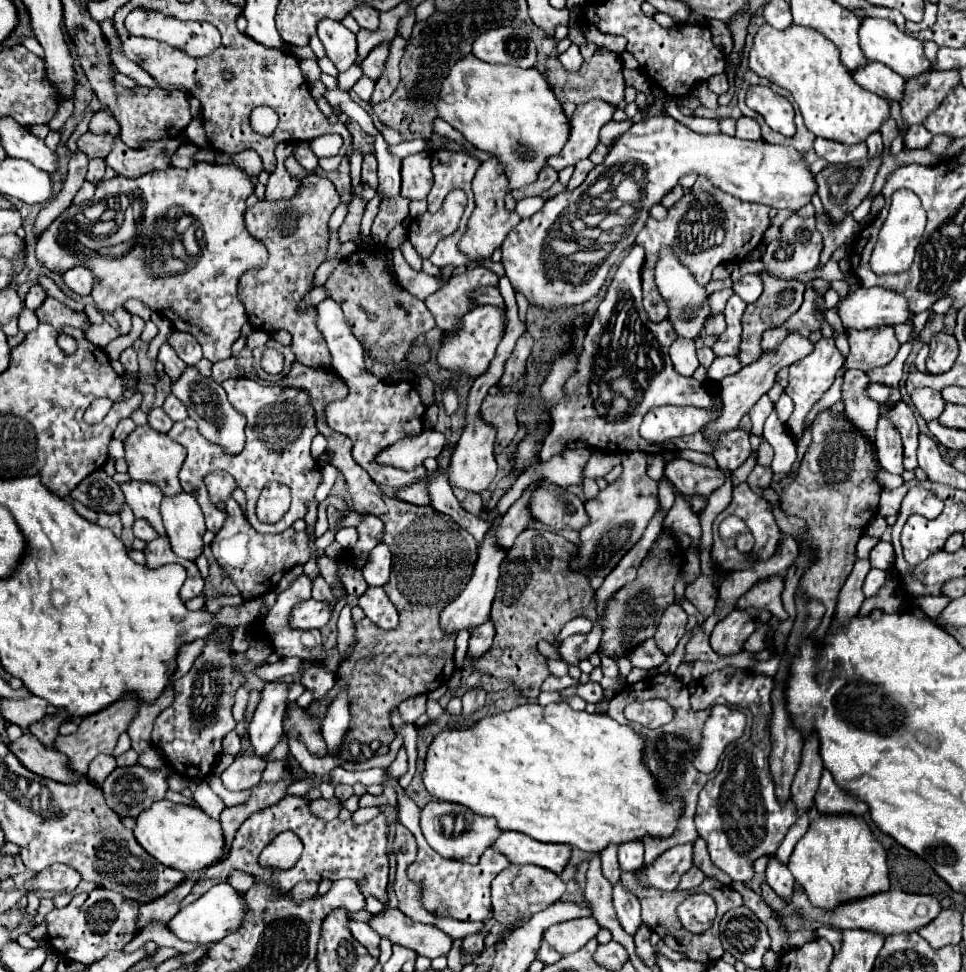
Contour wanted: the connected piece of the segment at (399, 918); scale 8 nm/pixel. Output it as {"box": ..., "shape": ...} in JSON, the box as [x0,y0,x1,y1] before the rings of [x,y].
{"box":[369,908,453,956],"shape":[[[385,908],[369,924],[373,924],[377,934],[387,936],[393,944],[415,950],[419,956],[447,956],[447,952],[453,948],[453,940],[449,934],[433,924],[413,922],[399,908]]]}

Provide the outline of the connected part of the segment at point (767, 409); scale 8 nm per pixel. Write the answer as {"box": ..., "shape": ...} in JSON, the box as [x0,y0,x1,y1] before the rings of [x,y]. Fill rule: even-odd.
{"box":[749,396,773,434],"shape":[[[761,396],[757,400],[757,404],[749,410],[749,416],[751,416],[751,422],[753,422],[751,434],[761,434],[763,432],[763,424],[765,424],[765,420],[771,412],[773,412],[773,402],[769,400],[769,396]]]}

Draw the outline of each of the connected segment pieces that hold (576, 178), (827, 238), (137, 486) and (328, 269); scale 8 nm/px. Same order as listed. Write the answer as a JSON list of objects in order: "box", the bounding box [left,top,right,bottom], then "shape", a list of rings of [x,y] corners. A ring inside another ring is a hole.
[{"box":[567,160,593,190],"shape":[[[581,160],[581,162],[575,166],[575,172],[573,172],[567,188],[569,188],[569,190],[575,190],[575,188],[587,178],[587,174],[589,174],[591,168],[593,168],[593,162],[591,162],[591,160]]]},{"box":[811,194,859,268],"shape":[[[815,194],[811,204],[815,206],[815,220],[817,220],[817,230],[819,234],[823,236],[823,252],[821,252],[821,260],[819,260],[819,266],[817,268],[823,268],[831,254],[841,246],[841,244],[847,244],[851,240],[855,240],[855,236],[859,234],[859,224],[853,220],[851,214],[847,214],[845,218],[841,218],[839,222],[831,220],[831,216],[827,216],[823,204],[821,204],[821,198]]]},{"box":[121,480,165,534],"shape":[[[129,480],[129,482],[121,484],[121,490],[123,490],[125,500],[131,506],[135,518],[147,518],[159,530],[159,534],[165,534],[165,528],[163,528],[161,516],[159,516],[159,504],[163,498],[161,488],[151,482]]]},{"box":[315,258,341,286],"shape":[[[327,258],[319,268],[317,268],[317,276],[315,276],[315,286],[321,286],[321,284],[325,284],[325,280],[331,276],[331,272],[333,272],[333,268],[339,264],[341,260],[339,258]]]}]

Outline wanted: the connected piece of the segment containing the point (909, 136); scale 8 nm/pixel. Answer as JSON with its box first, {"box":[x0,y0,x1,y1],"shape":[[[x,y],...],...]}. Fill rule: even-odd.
{"box":[903,126,933,150],"shape":[[[911,126],[905,136],[903,136],[903,142],[905,142],[905,148],[907,150],[915,150],[915,148],[927,148],[933,140],[933,134],[925,128],[925,126]]]}

